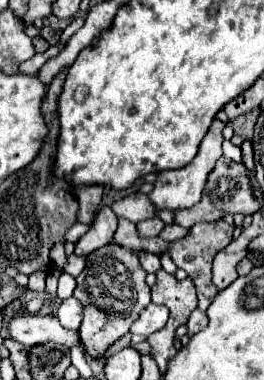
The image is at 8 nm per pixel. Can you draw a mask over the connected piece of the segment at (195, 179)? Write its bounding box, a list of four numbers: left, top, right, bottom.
[149,118,227,212]

